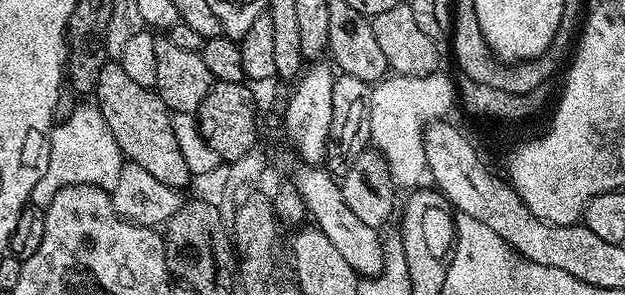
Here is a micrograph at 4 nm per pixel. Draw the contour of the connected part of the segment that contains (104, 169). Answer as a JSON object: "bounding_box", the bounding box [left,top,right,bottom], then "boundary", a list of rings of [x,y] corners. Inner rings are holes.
{"bounding_box":[30,104,124,207],"boundary":[[[97,104],[78,105],[62,122],[55,124],[50,130],[50,147],[44,161],[44,168],[38,174],[38,182],[32,191],[30,201],[44,207],[60,190],[69,185],[95,185],[101,189],[112,191],[120,180],[120,171],[124,158],[116,139],[112,139],[112,131],[108,131],[108,123],[104,123],[104,115]]]}

